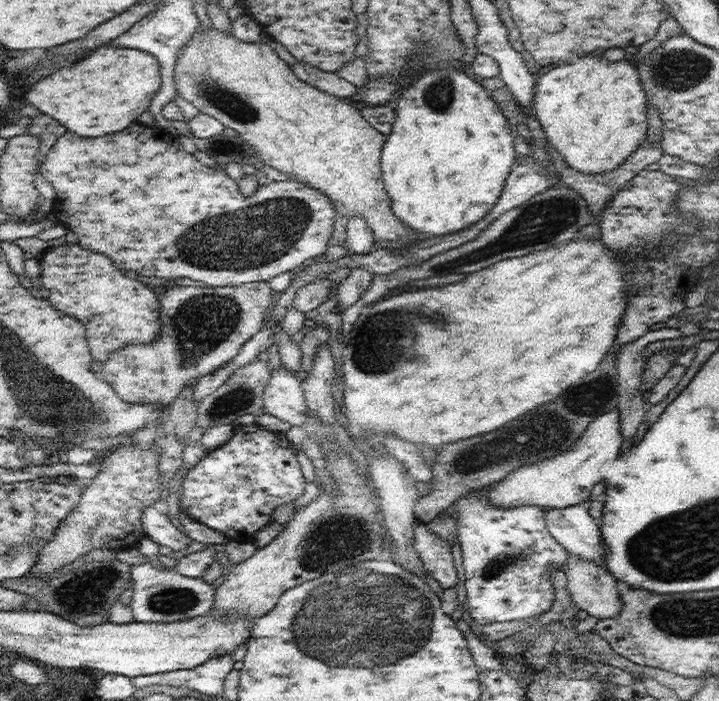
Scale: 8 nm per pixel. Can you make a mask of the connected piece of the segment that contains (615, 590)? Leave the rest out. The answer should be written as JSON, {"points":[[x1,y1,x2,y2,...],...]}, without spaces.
{"points":[[569,554,562,570,568,579,567,591,579,610,586,610,589,616,598,619,612,618,619,613,621,584,606,568]]}

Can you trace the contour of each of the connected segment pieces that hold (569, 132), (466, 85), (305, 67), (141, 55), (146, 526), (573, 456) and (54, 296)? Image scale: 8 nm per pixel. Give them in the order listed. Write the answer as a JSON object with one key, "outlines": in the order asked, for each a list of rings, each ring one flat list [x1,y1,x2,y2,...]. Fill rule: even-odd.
{"outlines":[[[584,54,572,62,560,63,555,65,554,69,550,70,546,74,537,74,536,88,534,93,534,112,535,117,540,121,541,127,545,132,545,138,549,140,549,144,554,146,556,152,560,153,565,163,570,165,572,168,585,172,586,174,602,174,603,172,610,172,615,168,618,168,621,164,626,162,629,156,632,156,638,146,642,146,647,140,648,130,648,113,647,113,647,98,644,92,637,68,635,63,630,63,629,57,620,61,610,61,602,56,595,56,594,54]],[[454,68,433,69,424,74,418,80,414,80,411,86,402,89,402,94,396,99,395,119,391,133,387,135,383,150,381,153,381,173,383,183,388,191,392,202,392,210,394,214,410,228,418,230,420,236,430,238,430,236,444,236,444,234,454,234,462,228,468,228,470,224,481,221,492,207,498,202,502,194,506,179,510,171,517,162,517,155,515,152,514,135,511,131,511,126,506,115,498,106,497,102,487,93,487,90,480,84,478,78,467,71,458,70]],[[297,60,292,68,300,80,307,82,310,86,322,92,340,96,342,99,353,98,355,94,359,93,358,87,352,84,352,82,341,78,337,72,326,72,300,60]],[[106,44,92,50,72,68,60,68,32,86,26,91,26,99,44,114,60,120,70,132,96,138,130,126,144,110,148,110,161,84,161,66,153,54]],[[149,506,142,513,142,526,146,537,160,546,168,546,172,550,186,550,189,539,168,519,167,514,158,512]],[[616,407,590,422,576,444,562,454,514,469,506,479,484,488,484,496,497,507,538,505,539,507,566,508,588,501,594,486,602,482,601,466,616,460,625,445,620,429,620,414]],[[64,243,48,248,40,261,42,288,50,291,51,305,73,316,86,329,91,359,104,363,114,351,129,344,148,344,161,332,158,291,147,280,126,277,110,258,101,252]]]}

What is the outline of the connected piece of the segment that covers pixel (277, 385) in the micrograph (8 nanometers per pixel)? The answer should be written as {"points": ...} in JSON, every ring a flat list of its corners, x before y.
{"points":[[284,364,272,371,270,382,263,394,263,408,282,422,300,427,306,422,309,410,302,391,303,382]]}

